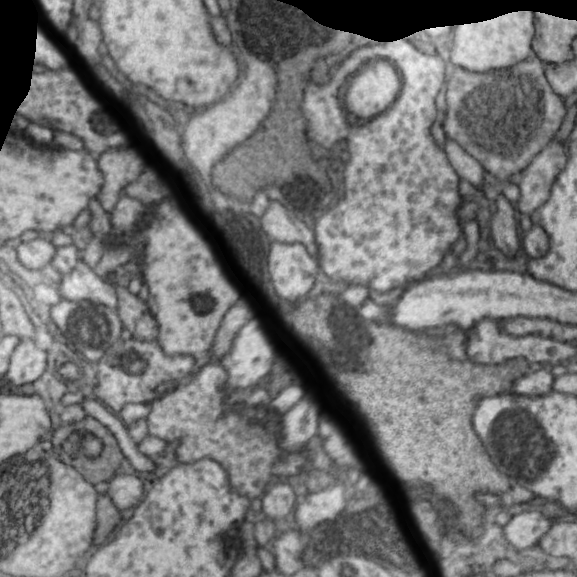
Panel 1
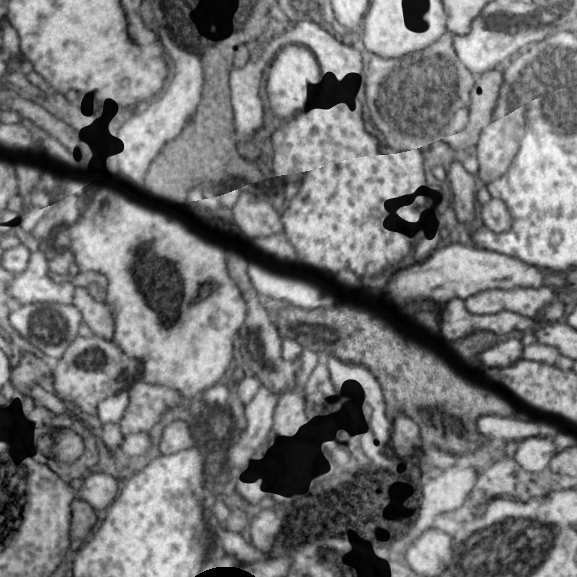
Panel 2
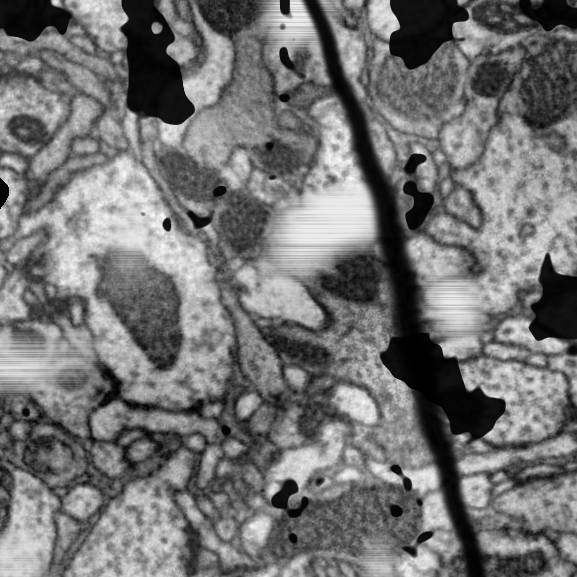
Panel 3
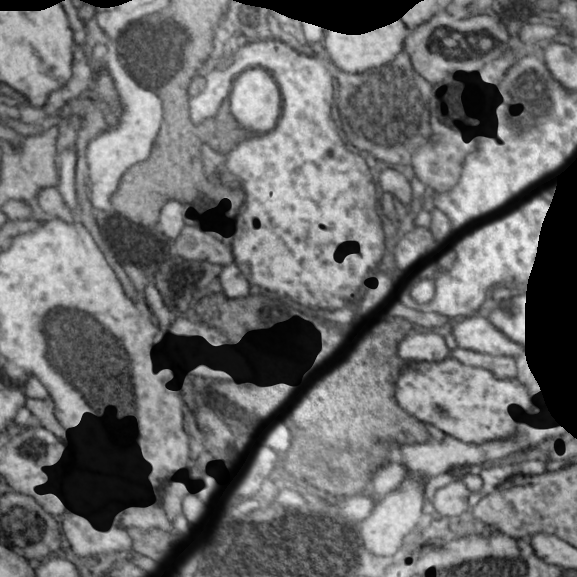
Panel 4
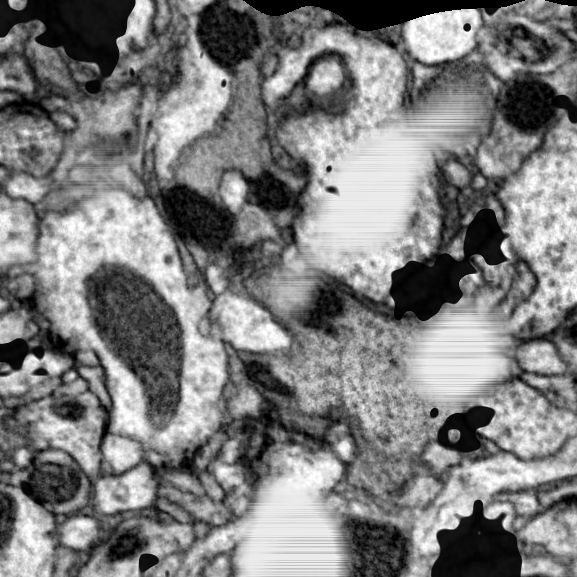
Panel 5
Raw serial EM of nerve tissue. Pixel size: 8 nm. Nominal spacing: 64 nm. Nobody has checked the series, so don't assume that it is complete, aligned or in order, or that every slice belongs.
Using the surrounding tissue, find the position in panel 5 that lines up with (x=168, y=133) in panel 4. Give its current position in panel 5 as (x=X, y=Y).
(x=240, y=110)

